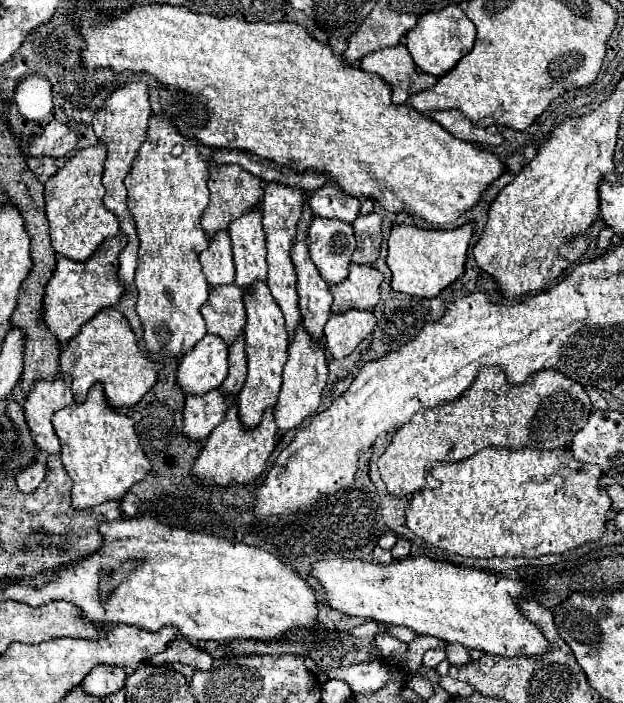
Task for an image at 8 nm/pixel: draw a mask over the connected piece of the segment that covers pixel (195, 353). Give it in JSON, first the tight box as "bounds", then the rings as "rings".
{"bounds":[176,334,228,396],"rings":[[[212,334],[180,358],[176,382],[184,396],[202,396],[216,390],[228,372],[228,346]]]}

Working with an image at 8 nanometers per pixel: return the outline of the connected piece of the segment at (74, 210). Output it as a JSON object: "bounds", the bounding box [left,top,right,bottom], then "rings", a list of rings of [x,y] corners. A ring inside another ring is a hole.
{"bounds":[46,144,120,262],"rings":[[[96,144],[74,152],[70,158],[64,160],[62,168],[46,180],[46,216],[50,222],[50,236],[52,246],[58,254],[72,258],[74,261],[84,262],[94,250],[108,238],[114,238],[120,232],[118,218],[104,208],[102,196],[102,170],[106,160],[106,146]]]}

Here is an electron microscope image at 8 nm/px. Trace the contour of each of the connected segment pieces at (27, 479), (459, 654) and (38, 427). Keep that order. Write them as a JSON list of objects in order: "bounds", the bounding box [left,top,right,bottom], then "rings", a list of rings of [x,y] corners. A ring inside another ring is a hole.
[{"bounds":[16,458,46,492],"rings":[[[40,458],[40,460],[34,460],[28,468],[22,468],[18,474],[16,474],[16,482],[18,482],[18,488],[22,492],[32,492],[38,488],[38,484],[44,480],[44,474],[46,474],[46,462]]]},{"bounds":[446,644,470,664],"rings":[[[446,644],[446,658],[450,664],[466,664],[470,660],[468,656],[468,650],[460,644]]]},{"bounds":[24,374,74,454],"rings":[[[56,374],[54,380],[38,380],[24,400],[24,416],[30,428],[30,434],[38,448],[46,454],[58,454],[60,442],[54,434],[50,418],[56,410],[70,406],[74,402],[70,390],[72,376]]]}]

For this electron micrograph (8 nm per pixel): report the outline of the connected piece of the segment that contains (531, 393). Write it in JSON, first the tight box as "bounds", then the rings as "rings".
{"bounds":[378,366,592,496],"rings":[[[482,366],[472,386],[454,402],[426,408],[396,430],[390,446],[378,460],[380,476],[394,496],[410,496],[424,488],[426,472],[434,462],[460,462],[482,448],[540,446],[544,450],[570,446],[574,434],[584,428],[592,412],[592,402],[582,384],[566,378],[558,370],[540,370],[524,384],[508,384],[498,366]]]}

